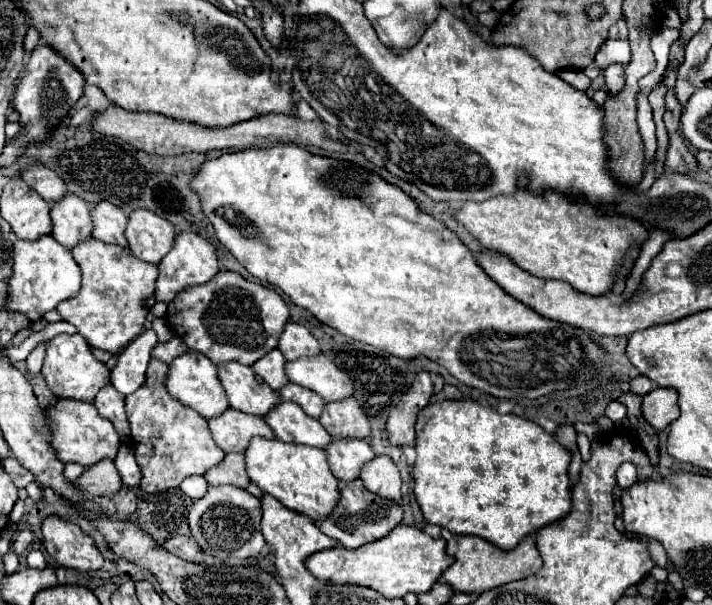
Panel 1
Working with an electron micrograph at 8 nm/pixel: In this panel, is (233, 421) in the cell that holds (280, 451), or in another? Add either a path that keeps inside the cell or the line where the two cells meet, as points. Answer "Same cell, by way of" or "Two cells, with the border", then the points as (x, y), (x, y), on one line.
Two cells, with the border (243, 453), (246, 453), (246, 450), (248, 449), (250, 442), (256, 436), (265, 438), (266, 440), (276, 439)

